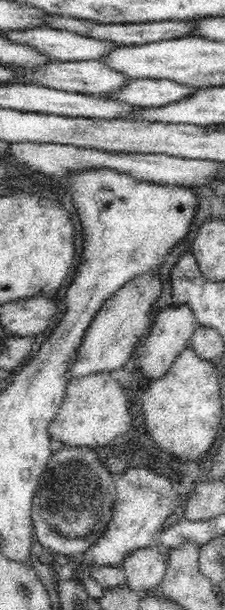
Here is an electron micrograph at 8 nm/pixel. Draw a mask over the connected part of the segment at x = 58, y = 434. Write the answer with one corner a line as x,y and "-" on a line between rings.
101,372
73,378
56,416
50,422
49,437
72,447
93,449
108,445
136,424
126,406
128,397
116,373

